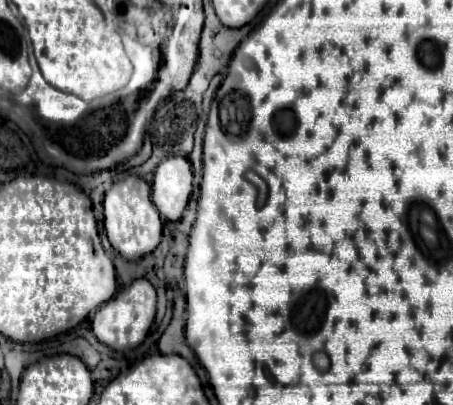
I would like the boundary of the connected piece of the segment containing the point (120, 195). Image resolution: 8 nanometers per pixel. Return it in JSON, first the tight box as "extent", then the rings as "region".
{"extent":[104,175,162,259],"region":[[[130,175],[112,185],[104,197],[104,229],[110,245],[126,259],[140,259],[156,249],[162,237],[162,219],[150,199],[150,185],[136,175]]]}

